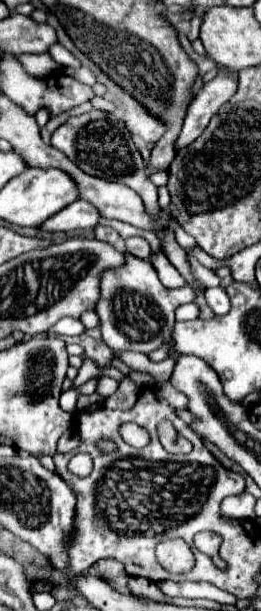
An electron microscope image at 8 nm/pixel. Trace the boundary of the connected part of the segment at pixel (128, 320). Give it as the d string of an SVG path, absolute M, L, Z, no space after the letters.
M127 256L127 264L123 268L105 272L103 280L101 280L101 300L97 302L97 314L101 318L101 330L105 334L103 340L113 350L113 358L119 350L125 350L125 348L147 354L147 352L161 348L163 344L167 344L169 354L175 356L175 344L171 344L171 328L175 326L175 310L185 302L193 302L193 296L195 296L195 290L191 286L183 286L177 290L165 288L157 276L157 270L153 268L153 264L147 260L139 260L135 256Z

